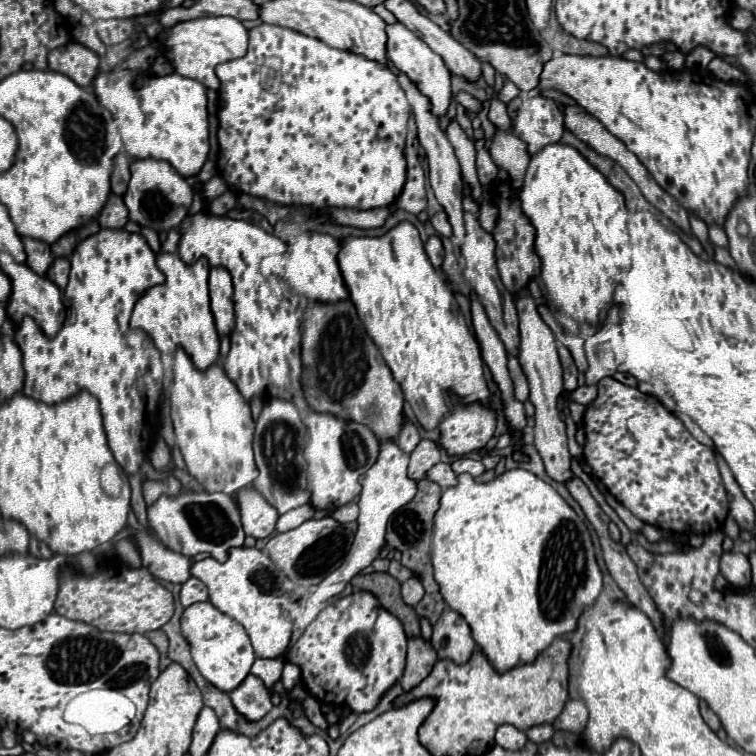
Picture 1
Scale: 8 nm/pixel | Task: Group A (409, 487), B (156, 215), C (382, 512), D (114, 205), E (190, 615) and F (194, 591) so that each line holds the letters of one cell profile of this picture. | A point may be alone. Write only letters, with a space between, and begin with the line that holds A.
A C
B
D
E
F

